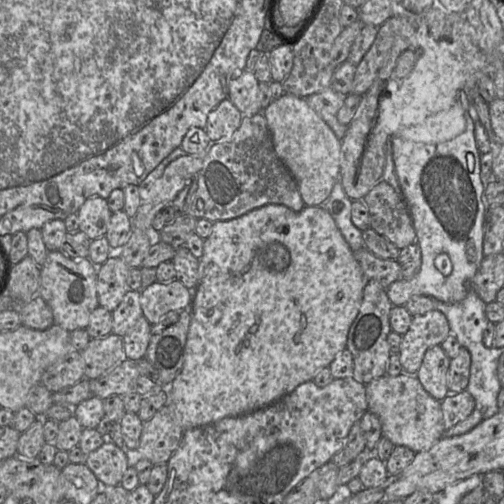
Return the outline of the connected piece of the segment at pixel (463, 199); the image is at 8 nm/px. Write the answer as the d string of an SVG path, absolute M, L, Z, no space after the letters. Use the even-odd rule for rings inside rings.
M474 100L467 107L466 127L463 133L442 143L420 143L402 137L392 137L392 157L401 188L401 196L409 209L416 231L416 245L421 253L417 273L410 280L399 279L386 288L394 306L404 306L413 296L425 295L446 303L462 301L472 290L472 281L478 272L483 254L484 231L488 206L484 192L487 181L481 176L480 153L475 140L475 122L478 121Z

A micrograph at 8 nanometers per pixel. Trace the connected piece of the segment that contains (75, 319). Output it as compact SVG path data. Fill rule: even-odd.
M49 251L41 266L39 296L50 307L54 323L68 332L86 329L92 311L99 306L97 268L88 258L73 259L61 251Z

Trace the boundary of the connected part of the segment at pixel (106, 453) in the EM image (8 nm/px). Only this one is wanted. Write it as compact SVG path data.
M106 440L101 447L89 453L85 464L102 485L117 486L130 467L130 457L113 442Z

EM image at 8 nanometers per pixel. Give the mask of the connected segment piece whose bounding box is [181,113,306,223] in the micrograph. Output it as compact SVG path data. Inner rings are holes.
M262 113L246 116L239 128L228 141L212 143L208 149L203 166L195 176L187 192L181 214L211 222L231 220L267 204L283 205L291 210L300 211L306 205L298 190L293 175L275 153L270 130Z

